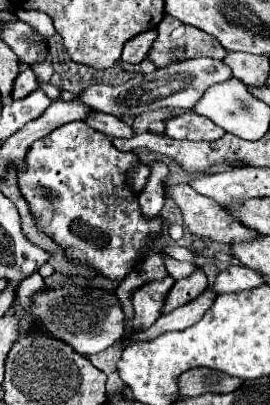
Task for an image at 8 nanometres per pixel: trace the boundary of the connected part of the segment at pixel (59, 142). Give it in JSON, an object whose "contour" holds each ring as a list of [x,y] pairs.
{"contour":[[[83,121],[61,125],[45,139],[35,141],[23,161],[25,169],[17,171],[17,181],[25,201],[29,203],[37,229],[51,237],[71,263],[87,265],[105,279],[119,283],[135,269],[161,235],[161,227],[165,225],[161,215],[145,217],[139,205],[139,193],[131,185],[129,171],[139,165],[139,157],[133,151],[119,151],[107,135],[87,127]]]}

